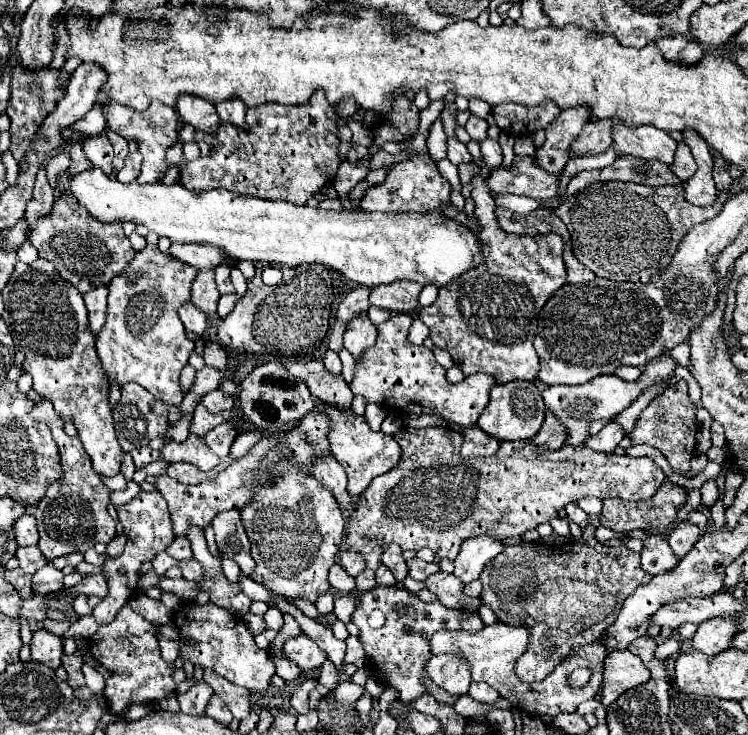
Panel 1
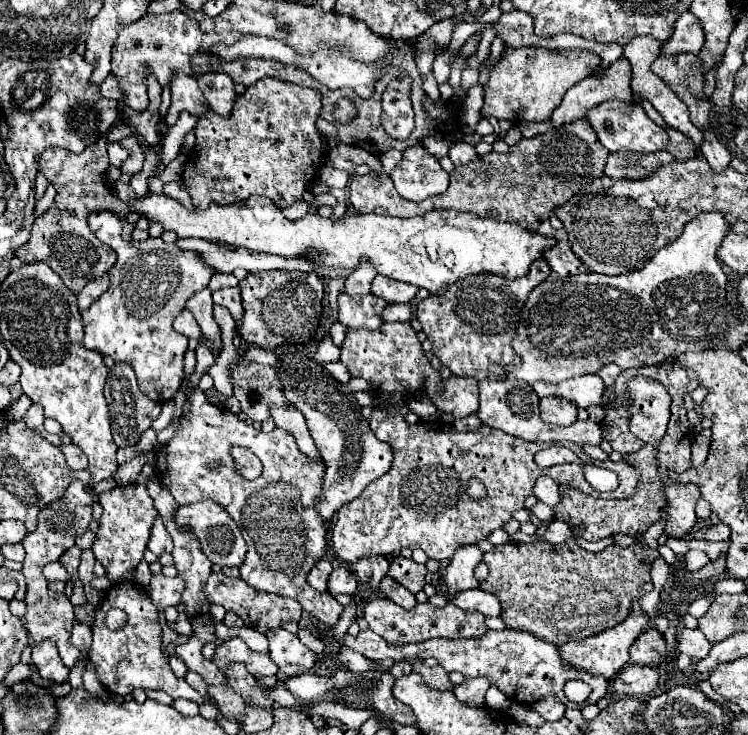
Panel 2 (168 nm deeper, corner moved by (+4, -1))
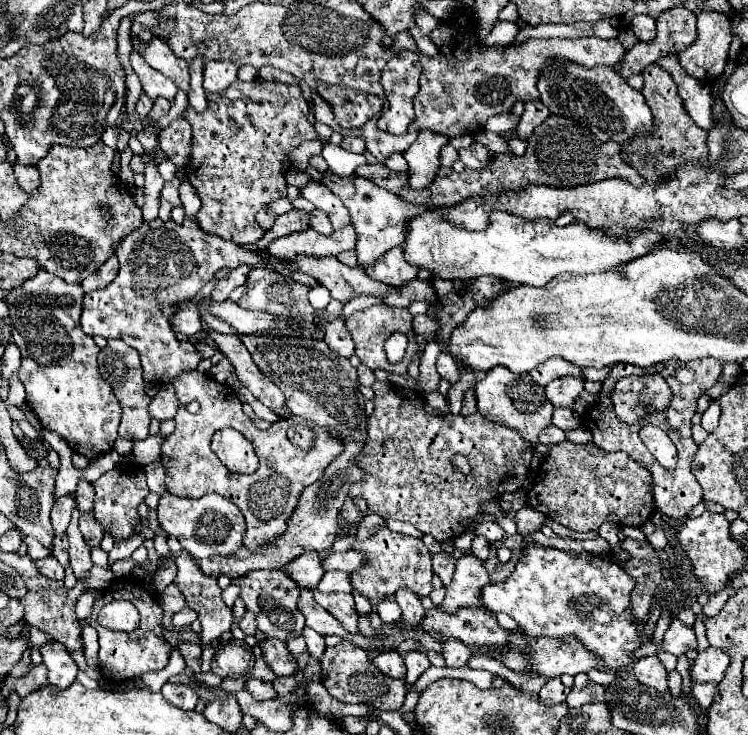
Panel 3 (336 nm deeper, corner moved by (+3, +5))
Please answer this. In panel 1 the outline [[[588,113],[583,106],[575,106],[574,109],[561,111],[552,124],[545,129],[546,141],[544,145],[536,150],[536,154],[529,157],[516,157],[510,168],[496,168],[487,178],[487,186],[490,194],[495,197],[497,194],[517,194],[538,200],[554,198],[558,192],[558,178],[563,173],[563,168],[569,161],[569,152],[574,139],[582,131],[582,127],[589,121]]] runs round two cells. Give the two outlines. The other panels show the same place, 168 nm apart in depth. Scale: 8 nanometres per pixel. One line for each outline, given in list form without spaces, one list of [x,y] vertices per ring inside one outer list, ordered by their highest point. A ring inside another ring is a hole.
[[[583,106],[561,111],[552,124],[545,129],[546,141],[536,150],[534,163],[545,172],[556,175],[563,173],[563,168],[569,161],[569,152],[574,139],[589,121],[588,113]]]
[[[516,157],[510,168],[496,168],[487,178],[487,186],[490,194],[495,197],[497,194],[517,194],[538,200],[548,200],[554,198],[558,192],[559,175],[545,172],[534,163],[533,157]]]

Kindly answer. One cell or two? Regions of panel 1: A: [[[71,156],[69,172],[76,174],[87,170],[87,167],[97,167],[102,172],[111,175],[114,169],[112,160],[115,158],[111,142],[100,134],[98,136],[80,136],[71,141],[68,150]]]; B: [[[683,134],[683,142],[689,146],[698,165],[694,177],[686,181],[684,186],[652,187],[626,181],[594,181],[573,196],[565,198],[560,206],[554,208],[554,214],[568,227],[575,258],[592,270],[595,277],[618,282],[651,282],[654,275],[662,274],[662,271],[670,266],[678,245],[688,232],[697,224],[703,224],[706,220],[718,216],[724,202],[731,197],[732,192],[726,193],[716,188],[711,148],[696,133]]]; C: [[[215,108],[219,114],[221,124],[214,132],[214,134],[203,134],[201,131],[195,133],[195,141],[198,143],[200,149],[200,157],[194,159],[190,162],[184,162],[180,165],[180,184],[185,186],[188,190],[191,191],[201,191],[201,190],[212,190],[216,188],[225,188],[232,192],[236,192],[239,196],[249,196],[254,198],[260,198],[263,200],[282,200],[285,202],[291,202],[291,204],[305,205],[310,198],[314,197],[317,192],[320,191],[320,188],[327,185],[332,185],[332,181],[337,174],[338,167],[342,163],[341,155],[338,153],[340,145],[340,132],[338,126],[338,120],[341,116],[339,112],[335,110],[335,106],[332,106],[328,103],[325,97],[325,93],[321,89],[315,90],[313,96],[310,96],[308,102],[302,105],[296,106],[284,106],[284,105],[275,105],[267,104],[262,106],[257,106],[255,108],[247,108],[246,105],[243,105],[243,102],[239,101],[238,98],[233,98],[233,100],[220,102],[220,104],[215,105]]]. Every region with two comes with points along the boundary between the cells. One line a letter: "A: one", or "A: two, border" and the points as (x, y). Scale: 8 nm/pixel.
A: two, border (79, 138), (81, 150), (92, 166)
B: two, border (684, 186), (684, 197), (692, 204), (700, 206), (712, 204), (717, 198), (718, 191)
C: two, border (247, 108), (242, 126), (224, 121), (221, 122)

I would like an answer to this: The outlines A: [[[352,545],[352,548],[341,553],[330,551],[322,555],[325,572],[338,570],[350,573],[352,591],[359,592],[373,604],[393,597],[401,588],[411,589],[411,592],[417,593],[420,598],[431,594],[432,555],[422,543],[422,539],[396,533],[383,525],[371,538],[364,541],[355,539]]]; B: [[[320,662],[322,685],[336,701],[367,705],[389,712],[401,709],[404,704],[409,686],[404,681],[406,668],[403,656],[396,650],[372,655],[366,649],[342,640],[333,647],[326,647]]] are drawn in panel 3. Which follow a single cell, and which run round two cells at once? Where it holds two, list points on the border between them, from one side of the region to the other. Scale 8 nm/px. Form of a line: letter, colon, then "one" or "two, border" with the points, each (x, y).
A: two, border (352, 548), (360, 551), (367, 558), (367, 561), (363, 566), (350, 574)
B: two, border (371, 654), (372, 663), (381, 672), (403, 679)

